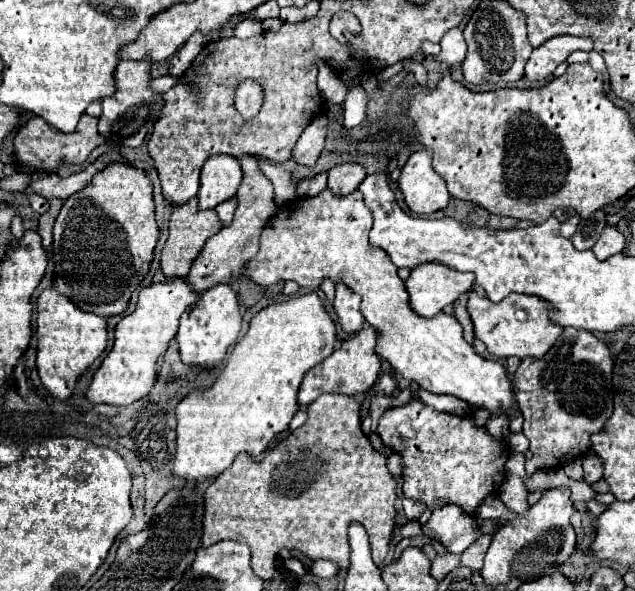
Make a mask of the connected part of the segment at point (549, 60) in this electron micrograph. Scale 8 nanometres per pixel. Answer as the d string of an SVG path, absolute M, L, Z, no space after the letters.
M558 36L544 42L540 48L536 48L526 64L524 76L528 80L544 80L552 76L556 66L564 62L572 52L576 50L592 50L592 40L580 38L580 36Z

